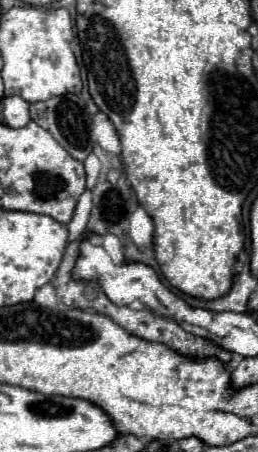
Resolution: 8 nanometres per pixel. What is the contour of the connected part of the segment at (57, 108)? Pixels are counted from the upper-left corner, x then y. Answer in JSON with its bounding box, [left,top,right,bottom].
[31,94,91,162]

